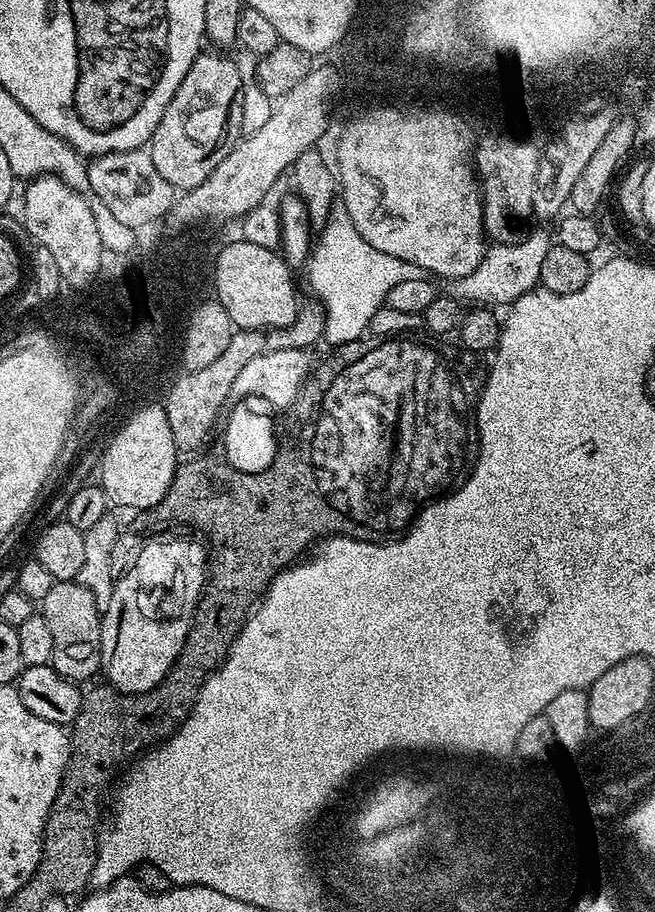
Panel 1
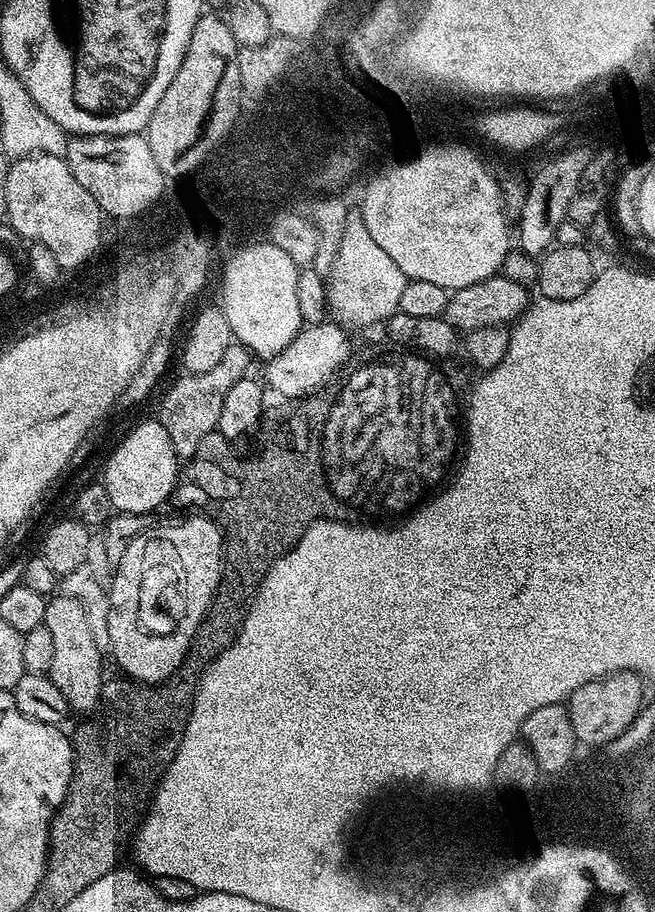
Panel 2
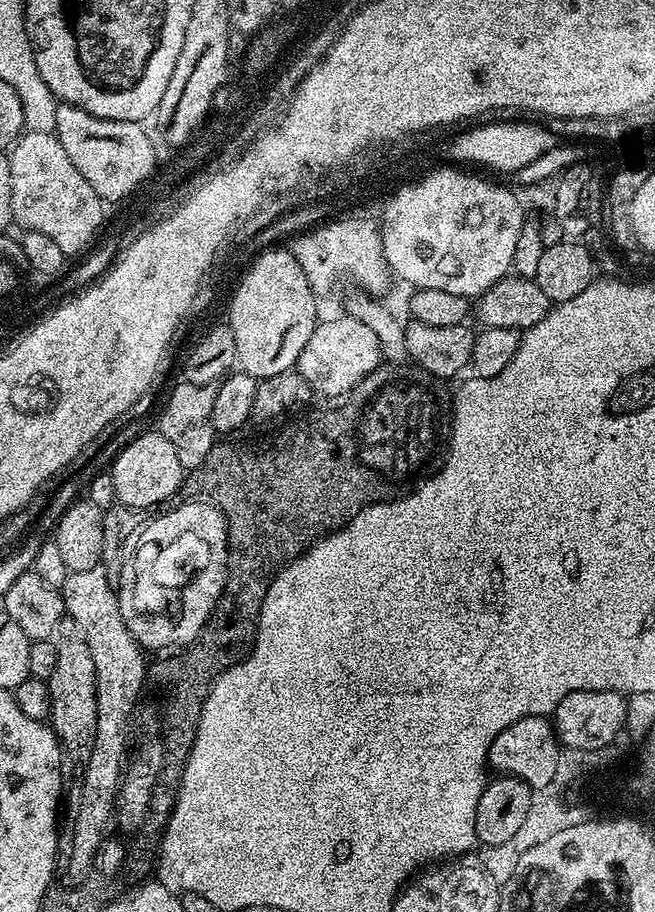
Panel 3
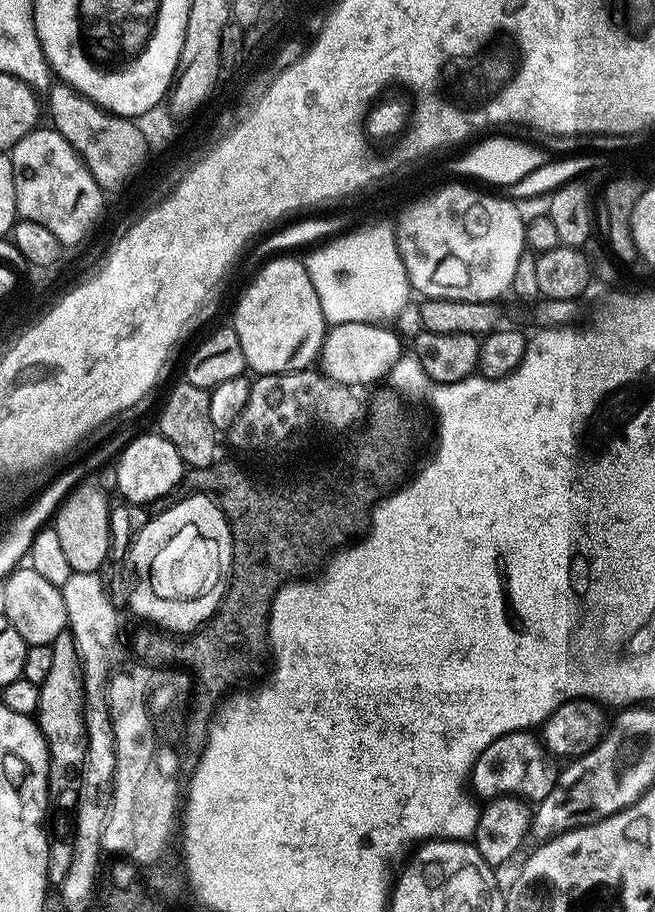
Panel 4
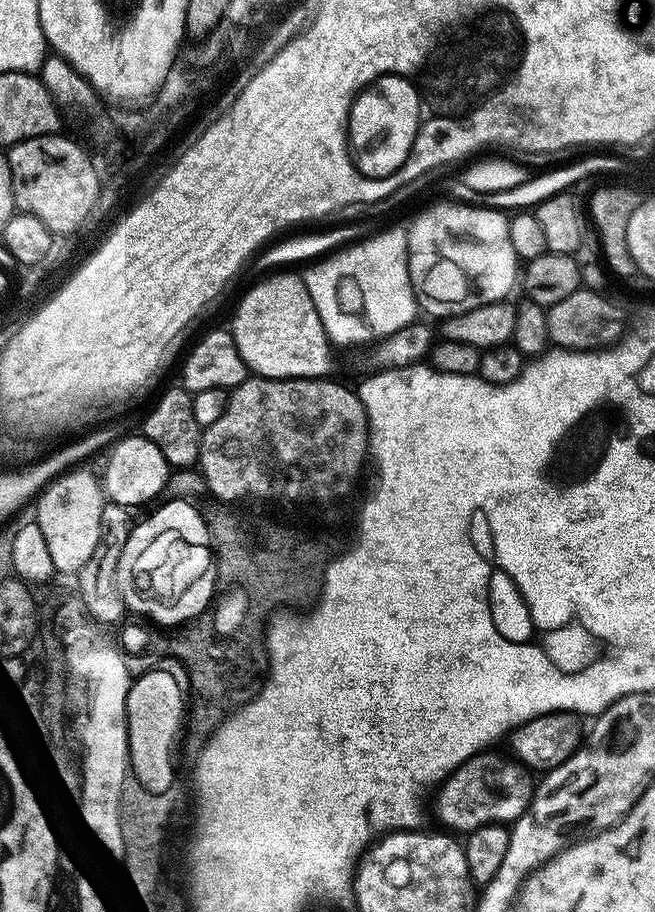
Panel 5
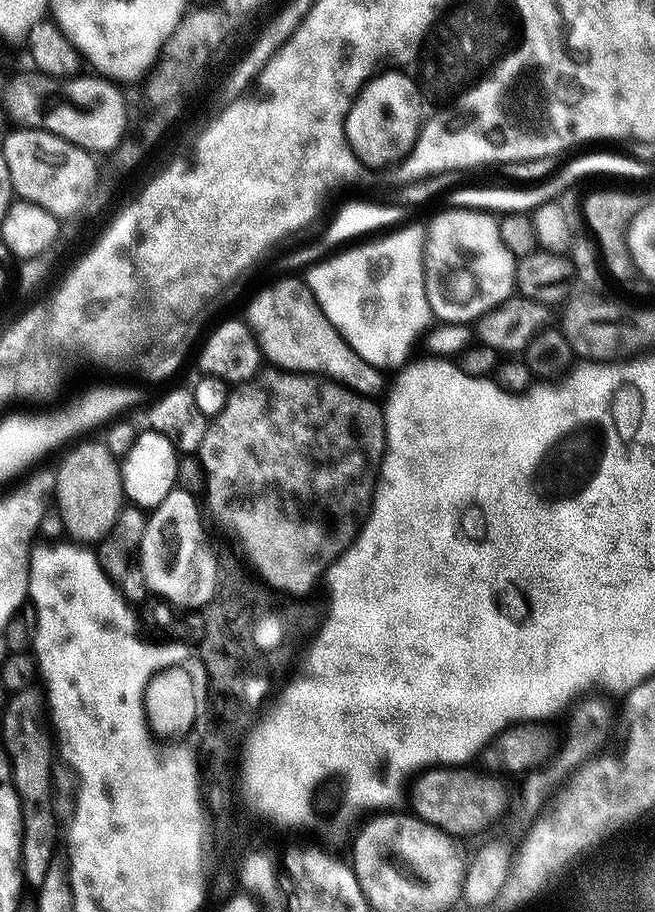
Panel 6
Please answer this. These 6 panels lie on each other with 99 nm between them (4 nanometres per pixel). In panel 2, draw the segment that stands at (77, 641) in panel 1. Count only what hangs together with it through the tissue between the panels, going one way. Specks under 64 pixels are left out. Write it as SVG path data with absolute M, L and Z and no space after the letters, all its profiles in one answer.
M56 594L45 606L44 625L50 630L54 641L54 659L50 662L47 675L65 696L69 709L75 712L92 712L96 703L102 700L102 683L100 671L104 668L104 660L100 657L101 641L90 630L90 618L86 618L86 610L82 602L63 594Z

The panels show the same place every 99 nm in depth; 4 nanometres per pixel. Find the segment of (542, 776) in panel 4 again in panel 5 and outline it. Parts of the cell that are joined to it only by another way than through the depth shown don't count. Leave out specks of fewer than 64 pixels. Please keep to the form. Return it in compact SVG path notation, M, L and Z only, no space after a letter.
M488 755L470 757L439 785L435 793L436 816L445 824L445 829L453 828L448 830L469 834L488 825L504 826L515 822L529 811L534 791L534 780L528 777L531 776L529 769L507 755Z

